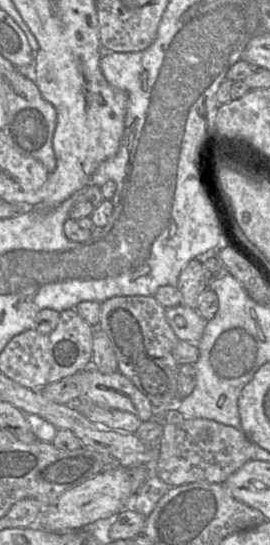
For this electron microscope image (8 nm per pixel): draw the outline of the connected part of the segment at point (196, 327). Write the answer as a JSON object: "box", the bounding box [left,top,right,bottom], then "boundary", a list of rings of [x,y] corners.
{"box":[165,305,207,343],"boundary":[[[177,305],[165,309],[166,320],[179,340],[198,343],[207,321],[196,309]]]}

